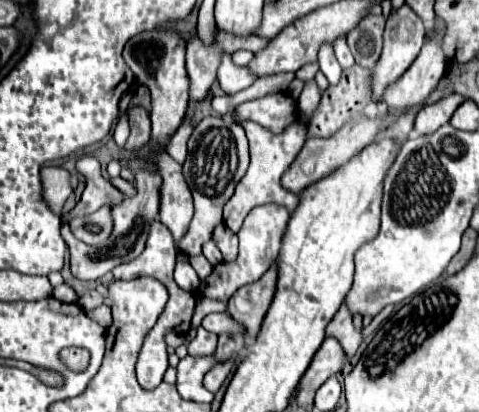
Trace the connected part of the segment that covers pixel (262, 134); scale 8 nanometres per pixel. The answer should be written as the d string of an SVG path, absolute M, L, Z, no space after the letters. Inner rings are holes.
M241 120L239 122L243 126L243 130L247 132L247 140L249 140L249 156L251 156L251 164L247 168L247 174L241 178L241 182L237 184L233 198L229 198L229 202L223 208L223 222L233 230L239 232L245 216L261 204L281 204L285 206L289 212L293 210L293 206L297 206L297 194L285 190L279 186L279 180L285 172L285 168L289 168L289 164L295 160L297 152L301 150L301 146L305 144L305 122L295 120L293 124L289 124L289 128L285 128L279 134L269 132L267 128L259 126L257 122L251 120Z

